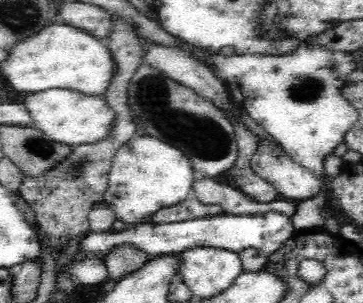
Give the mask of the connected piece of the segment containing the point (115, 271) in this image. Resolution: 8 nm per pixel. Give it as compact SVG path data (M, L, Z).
M118 243L106 255L105 264L110 272L110 283L113 284L120 277L125 277L139 270L150 260L150 254L133 243Z

